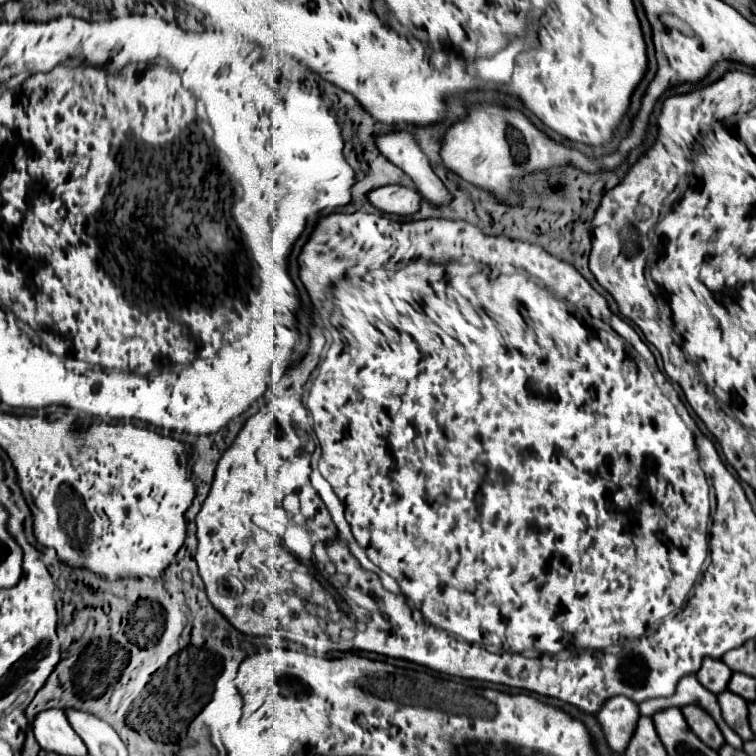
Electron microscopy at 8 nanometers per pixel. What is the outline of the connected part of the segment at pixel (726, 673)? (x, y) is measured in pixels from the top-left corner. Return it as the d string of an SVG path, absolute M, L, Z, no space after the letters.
M704 658L702 668L698 670L696 678L700 680L700 684L704 688L708 688L714 694L720 694L720 692L724 692L728 688L728 682L732 678L732 670L722 660Z

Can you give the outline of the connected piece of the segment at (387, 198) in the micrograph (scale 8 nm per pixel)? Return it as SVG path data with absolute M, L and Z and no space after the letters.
M382 186L372 192L368 192L368 200L372 206L376 206L380 212L386 214L398 214L398 216L410 216L420 210L422 196L408 186Z

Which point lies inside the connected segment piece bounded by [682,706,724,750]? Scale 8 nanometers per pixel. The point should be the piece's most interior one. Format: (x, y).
(702, 725)

